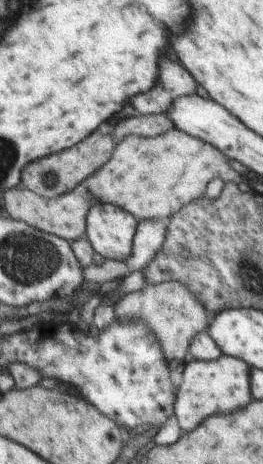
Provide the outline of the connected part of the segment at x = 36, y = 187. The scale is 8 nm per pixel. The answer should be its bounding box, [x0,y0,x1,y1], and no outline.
[22,131,114,199]

